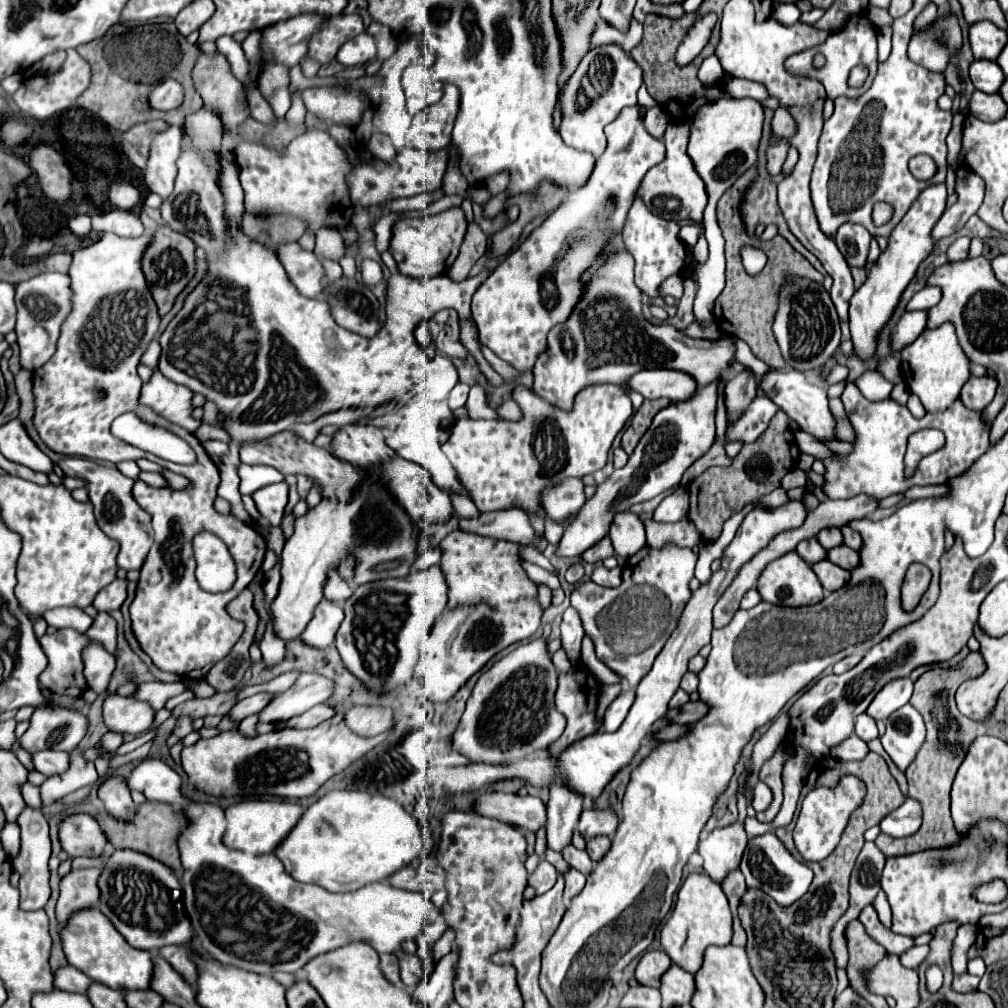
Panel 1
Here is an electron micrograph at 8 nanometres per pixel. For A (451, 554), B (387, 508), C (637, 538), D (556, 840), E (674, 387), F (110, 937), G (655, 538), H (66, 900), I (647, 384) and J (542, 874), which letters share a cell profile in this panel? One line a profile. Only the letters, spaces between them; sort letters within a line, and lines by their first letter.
A
B
C
D
E I
F
G
H
J

